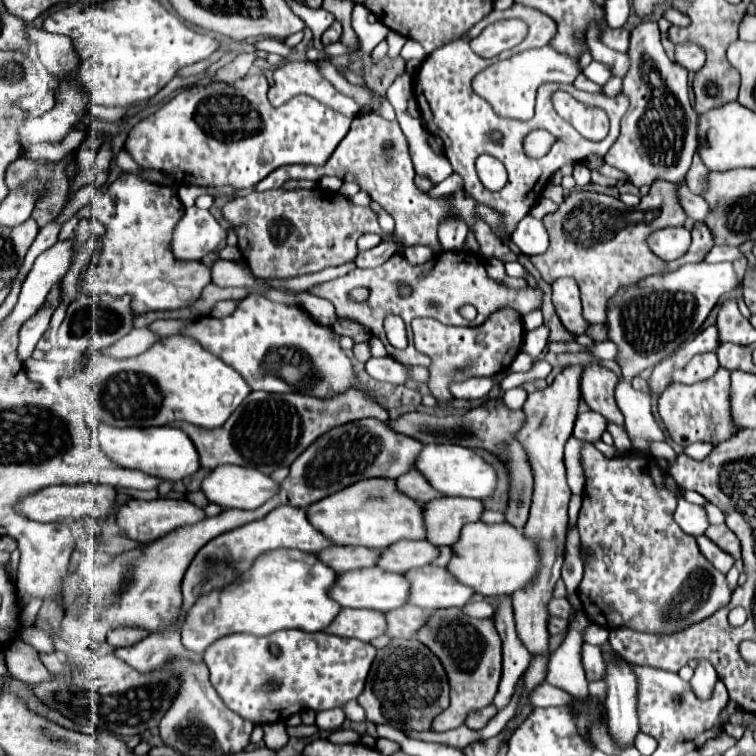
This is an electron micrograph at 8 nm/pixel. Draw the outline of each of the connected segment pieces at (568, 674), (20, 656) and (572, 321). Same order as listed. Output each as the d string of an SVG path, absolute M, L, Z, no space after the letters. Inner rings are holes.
M578 618L562 642L562 646L548 658L546 666L546 682L558 686L572 694L576 700L588 700L588 680L580 662L580 646L582 646L582 630L590 624L588 618Z
M14 640L12 646L6 648L6 664L12 678L18 678L26 684L38 684L52 678L46 666L38 660L36 650L20 640Z
M558 278L552 284L552 302L562 324L572 334L584 334L588 322L582 318L580 290L572 278Z

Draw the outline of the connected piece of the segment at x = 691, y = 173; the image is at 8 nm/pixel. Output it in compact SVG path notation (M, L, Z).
M696 154L684 182L688 184L690 190L694 190L694 194L702 194L702 190L706 188L706 174L708 174L708 168L702 164L702 160Z

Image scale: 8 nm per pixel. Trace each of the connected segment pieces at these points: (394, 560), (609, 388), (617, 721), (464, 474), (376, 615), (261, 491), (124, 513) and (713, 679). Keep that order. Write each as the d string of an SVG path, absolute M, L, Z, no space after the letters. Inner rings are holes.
M410 540L410 542L394 542L382 550L382 558L378 560L378 568L404 574L410 568L420 568L430 564L438 556L438 548L426 540Z
M588 364L584 366L582 374L582 398L590 406L590 410L600 412L608 422L624 424L624 416L614 400L614 390L618 384L618 376L602 368L600 364Z
M614 660L606 664L608 696L606 696L606 712L608 712L608 728L614 740L622 746L634 742L638 734L638 704L636 704L636 676L628 668L624 660Z
M424 444L414 468L444 496L464 496L464 498L486 498L496 488L496 472L490 464L478 458L472 450L456 444Z
M342 608L338 612L338 618L326 626L326 634L334 636L346 636L356 638L362 642L370 642L372 638L384 634L386 620L382 612L376 610L354 610L354 608Z
M226 464L210 472L202 480L200 490L222 508L254 510L278 492L278 484L254 468Z
M156 498L156 500L128 500L124 506L120 506L118 514L116 514L116 524L120 528L120 532L136 542L152 542L180 526L188 526L188 524L196 524L204 518L204 510L192 506L188 500L170 500L170 498Z
M698 660L698 668L694 670L694 678L690 680L694 694L698 694L698 698L710 698L716 682L718 682L718 674L714 666L708 660Z

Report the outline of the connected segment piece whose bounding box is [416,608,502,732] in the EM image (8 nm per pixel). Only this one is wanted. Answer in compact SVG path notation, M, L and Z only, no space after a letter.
M462 608L432 610L430 622L418 630L416 640L424 642L424 646L428 646L440 658L450 684L450 706L438 718L434 718L434 726L430 728L432 732L436 732L436 726L442 724L446 724L446 731L456 729L464 724L468 712L492 704L500 682L502 662L502 642L492 618L466 618Z

